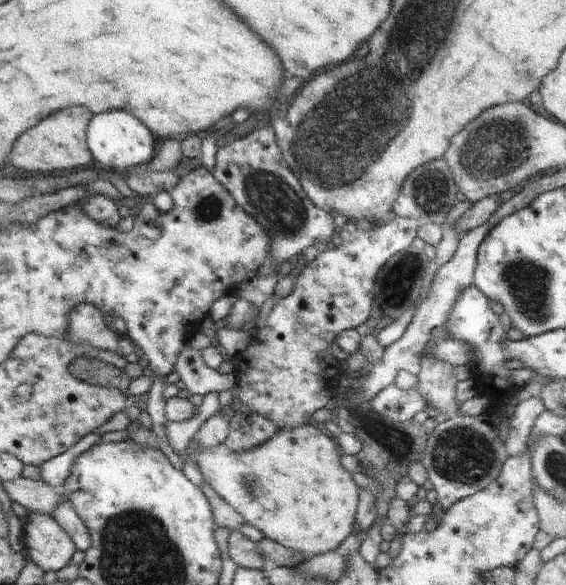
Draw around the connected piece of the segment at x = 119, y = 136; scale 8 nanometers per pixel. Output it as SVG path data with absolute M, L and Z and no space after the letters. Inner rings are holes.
M105 111L94 114L88 122L86 137L92 157L110 169L126 169L142 165L156 156L157 138L128 111Z

